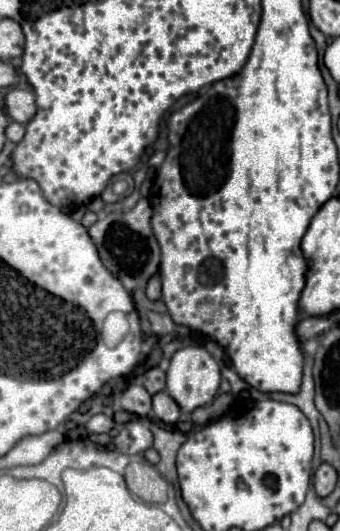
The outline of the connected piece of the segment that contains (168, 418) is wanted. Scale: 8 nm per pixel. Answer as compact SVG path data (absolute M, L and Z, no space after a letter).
M165 391L153 395L153 413L159 421L163 423L177 423L181 417L181 409L175 403L175 399L171 395L167 395Z

